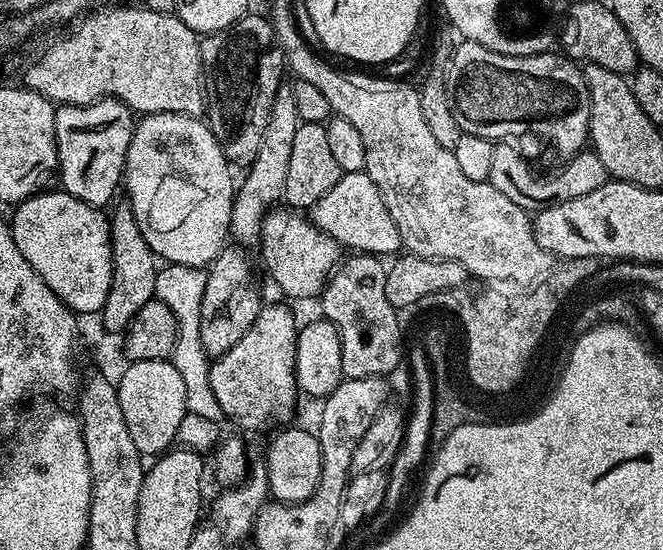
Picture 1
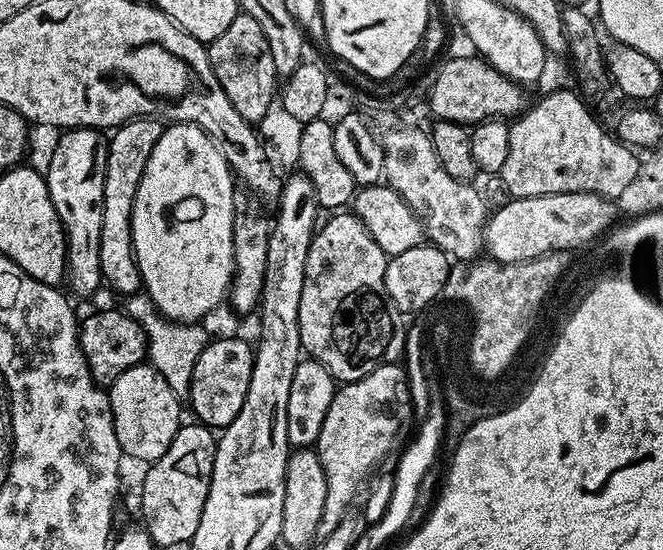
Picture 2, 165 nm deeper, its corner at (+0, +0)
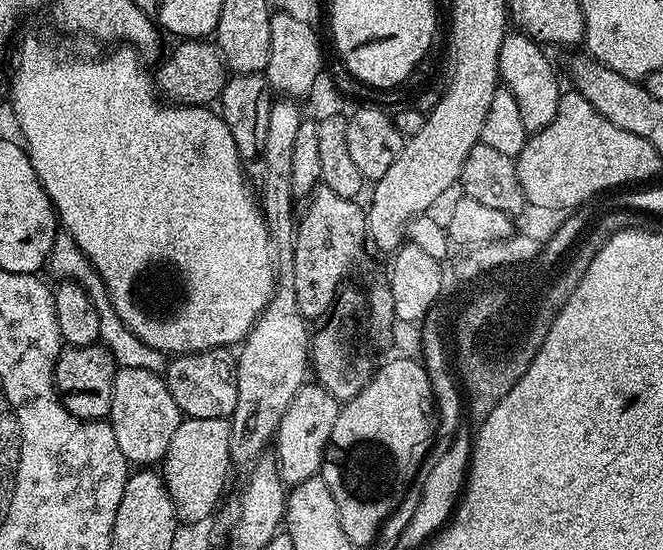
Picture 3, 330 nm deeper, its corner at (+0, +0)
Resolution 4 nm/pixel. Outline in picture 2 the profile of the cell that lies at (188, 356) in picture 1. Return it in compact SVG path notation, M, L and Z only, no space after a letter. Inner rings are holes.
M141 290L132 293L122 304L123 311L127 312L138 326L148 336L149 363L170 383L170 388L174 390L175 396L182 402L189 401L190 382L193 380L194 365L198 362L198 357L202 350L210 343L210 335L199 323L177 324L175 320L168 320L156 309L154 302L149 298L147 292Z

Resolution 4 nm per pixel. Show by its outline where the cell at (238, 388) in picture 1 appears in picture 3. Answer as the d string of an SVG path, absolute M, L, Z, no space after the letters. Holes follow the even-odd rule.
M211 348L205 352L191 352L167 361L163 373L166 386L178 402L185 417L222 418L231 417L238 398L238 378L236 377L236 358L229 349Z

